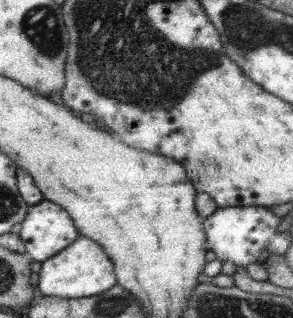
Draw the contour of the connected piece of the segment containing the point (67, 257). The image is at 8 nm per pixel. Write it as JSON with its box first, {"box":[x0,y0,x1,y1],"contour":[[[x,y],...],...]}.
{"box":[38,235,117,298],"contour":[[[81,235],[61,253],[42,262],[38,273],[39,290],[47,297],[86,298],[95,297],[99,292],[115,286],[117,273],[113,272],[113,262],[105,252],[94,239]]]}

